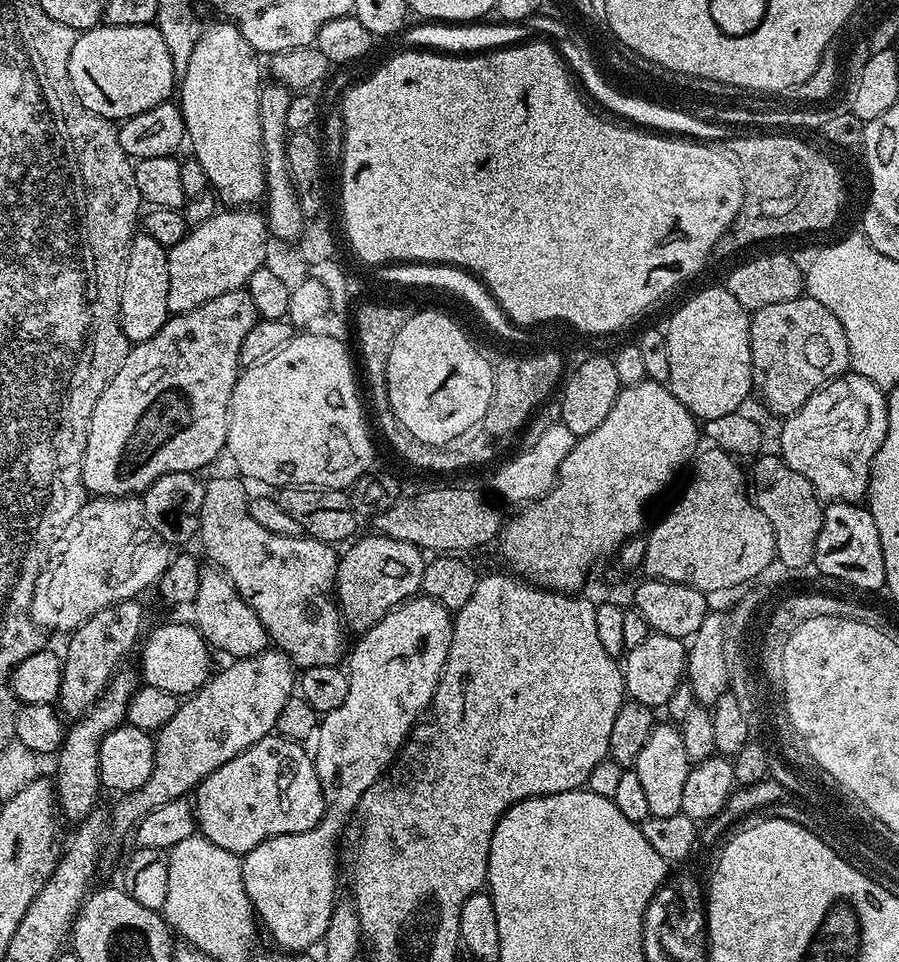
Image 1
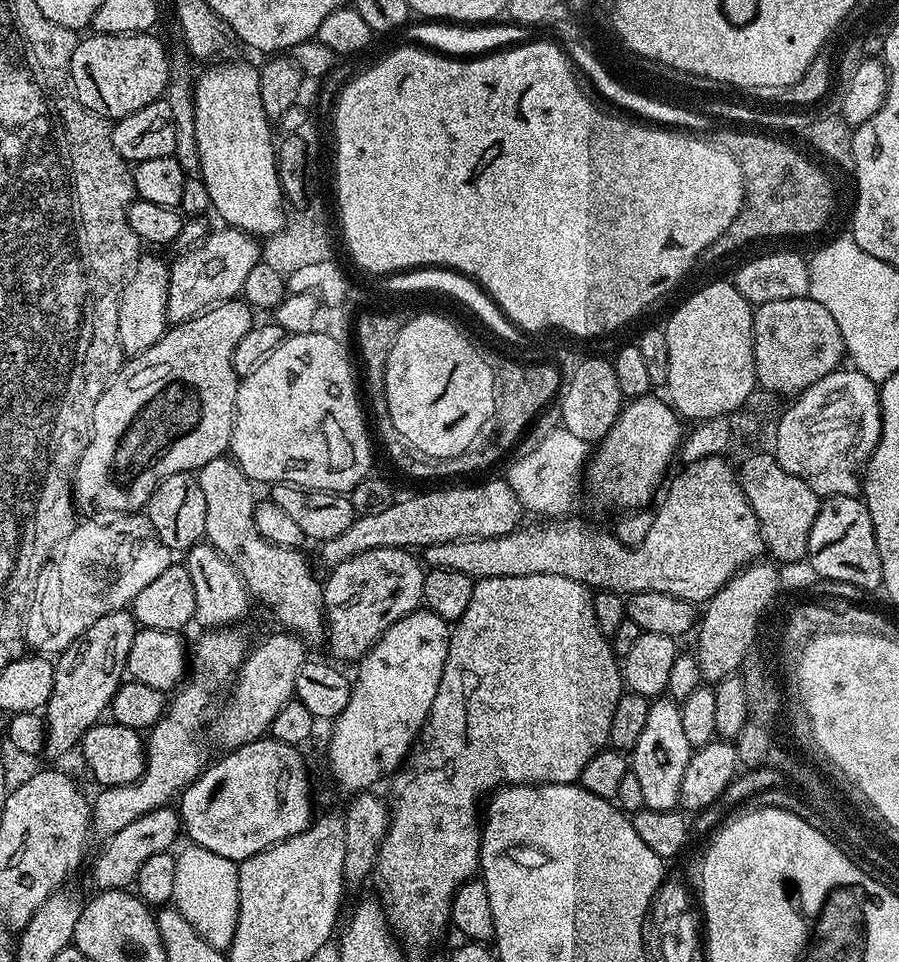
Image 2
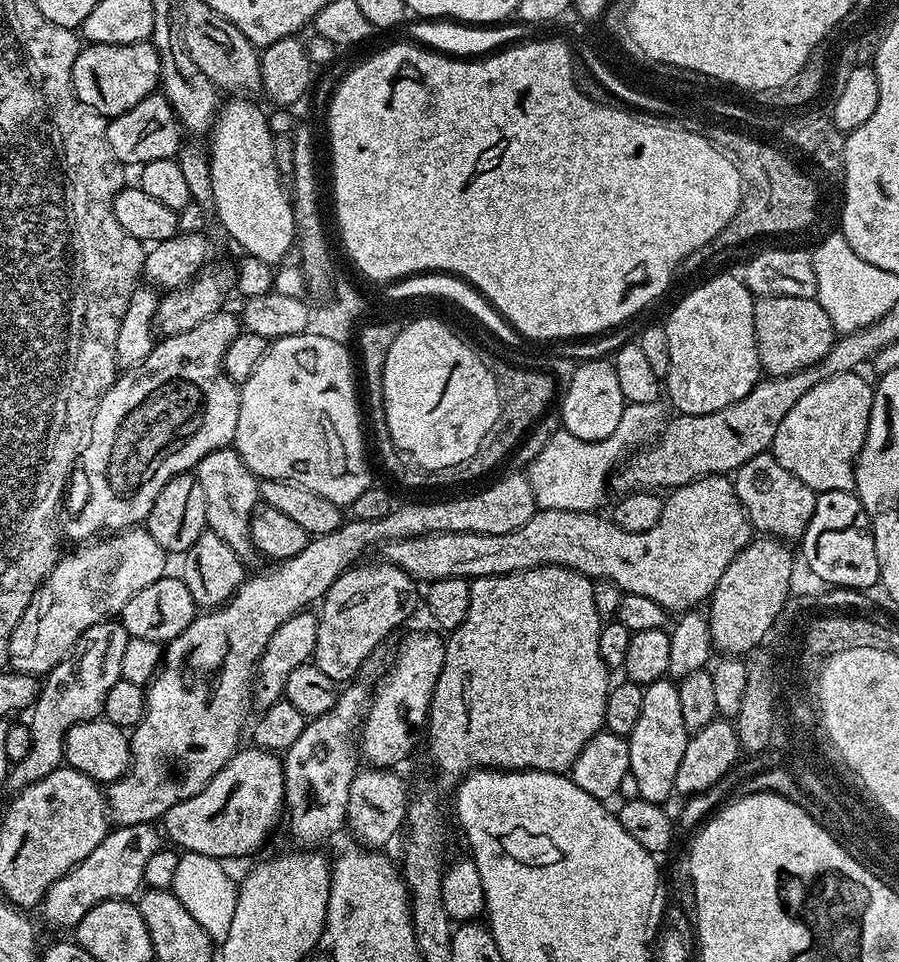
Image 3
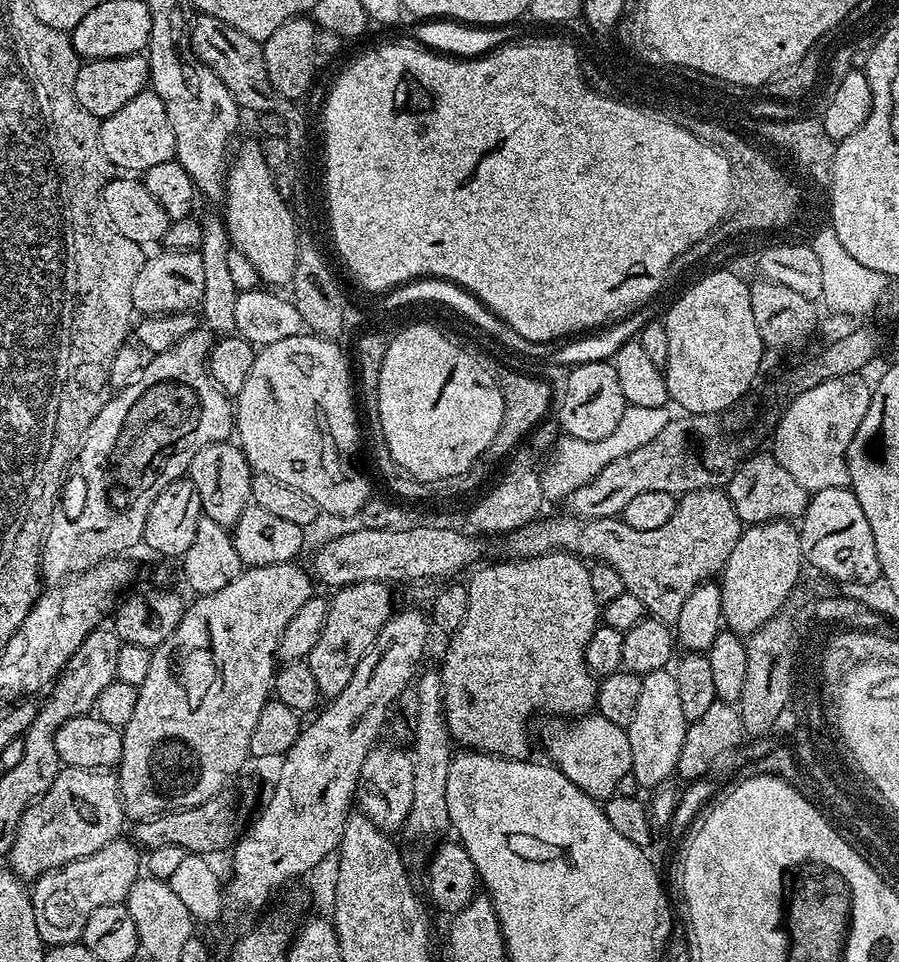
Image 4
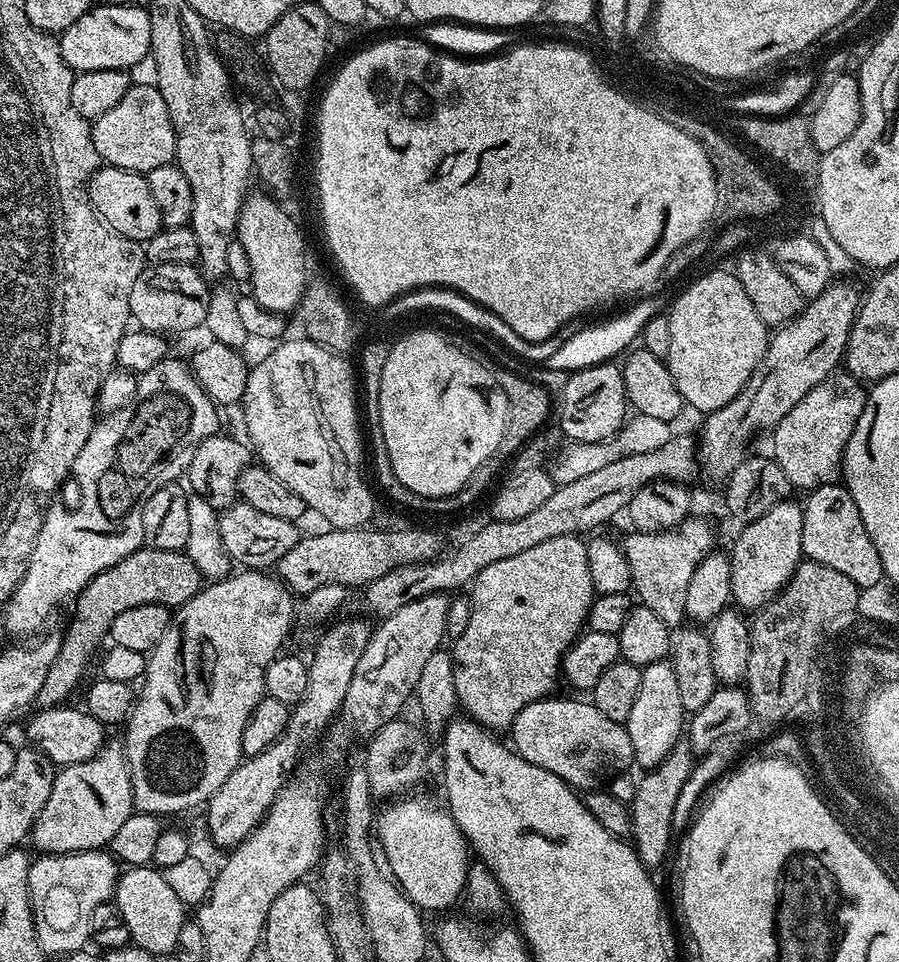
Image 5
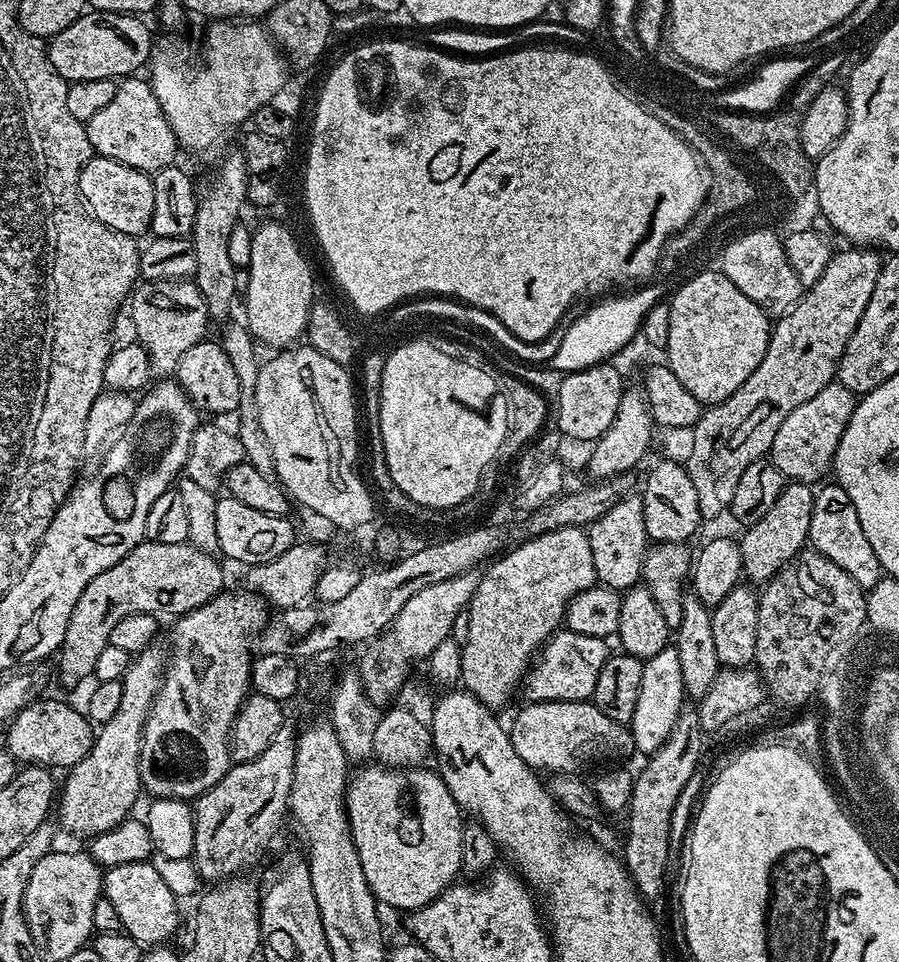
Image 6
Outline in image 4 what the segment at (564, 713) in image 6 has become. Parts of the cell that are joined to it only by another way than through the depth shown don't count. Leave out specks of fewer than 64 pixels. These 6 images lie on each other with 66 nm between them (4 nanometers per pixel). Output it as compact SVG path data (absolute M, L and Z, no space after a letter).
M592 712L570 721L565 717L549 717L540 728L540 738L547 742L548 757L560 772L570 778L586 795L603 802L619 791L622 778L631 773L630 740L627 729Z

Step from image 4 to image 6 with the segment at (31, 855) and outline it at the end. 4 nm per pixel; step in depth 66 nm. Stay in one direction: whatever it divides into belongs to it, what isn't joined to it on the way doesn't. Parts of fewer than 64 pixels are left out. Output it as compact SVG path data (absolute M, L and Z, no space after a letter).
M153 642L131 657L122 686L122 702L118 714L110 722L99 725L92 749L73 768L67 769L64 785L58 788L58 824L76 836L101 836L133 815L132 807L142 796L140 786L140 739L152 700L160 689L166 667L166 652Z

